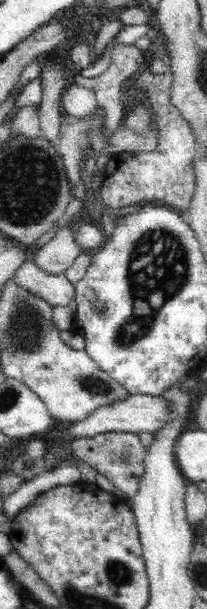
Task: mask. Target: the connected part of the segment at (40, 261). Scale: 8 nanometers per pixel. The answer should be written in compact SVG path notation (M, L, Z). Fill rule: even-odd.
M72 221L61 228L50 242L45 244L41 252L31 255L37 268L51 276L64 274L65 270L73 264L73 261L82 252L73 237Z

